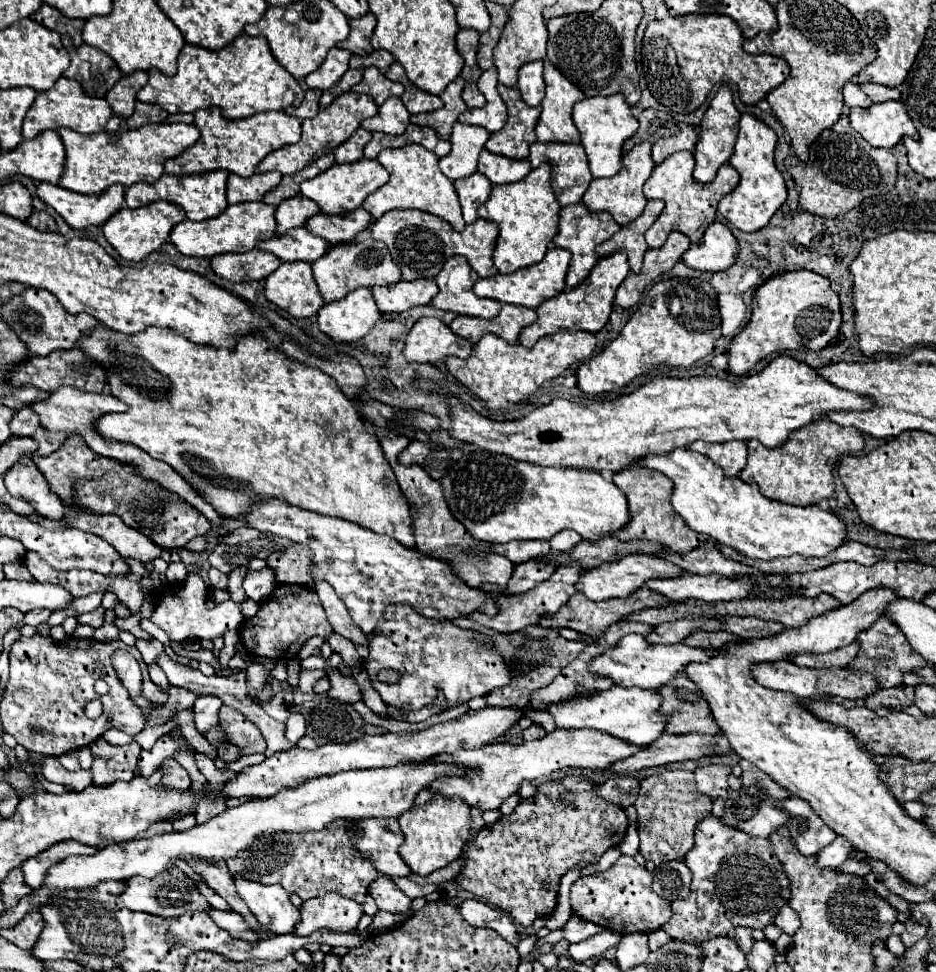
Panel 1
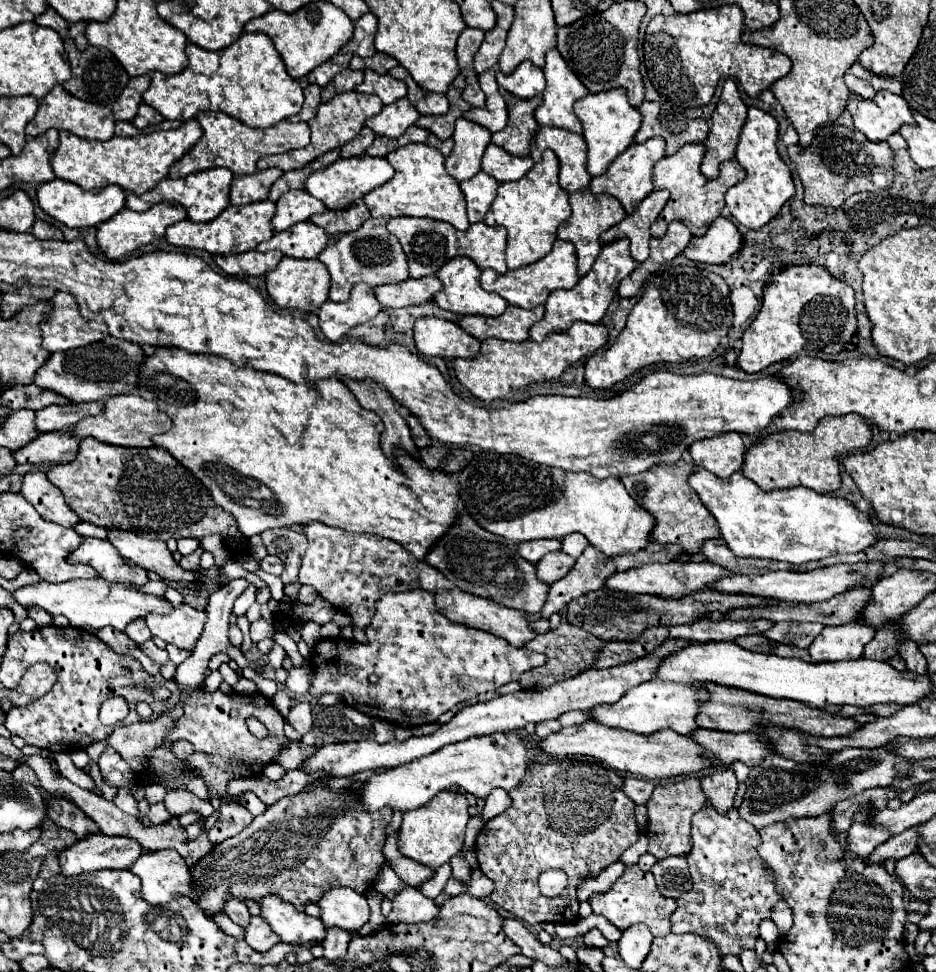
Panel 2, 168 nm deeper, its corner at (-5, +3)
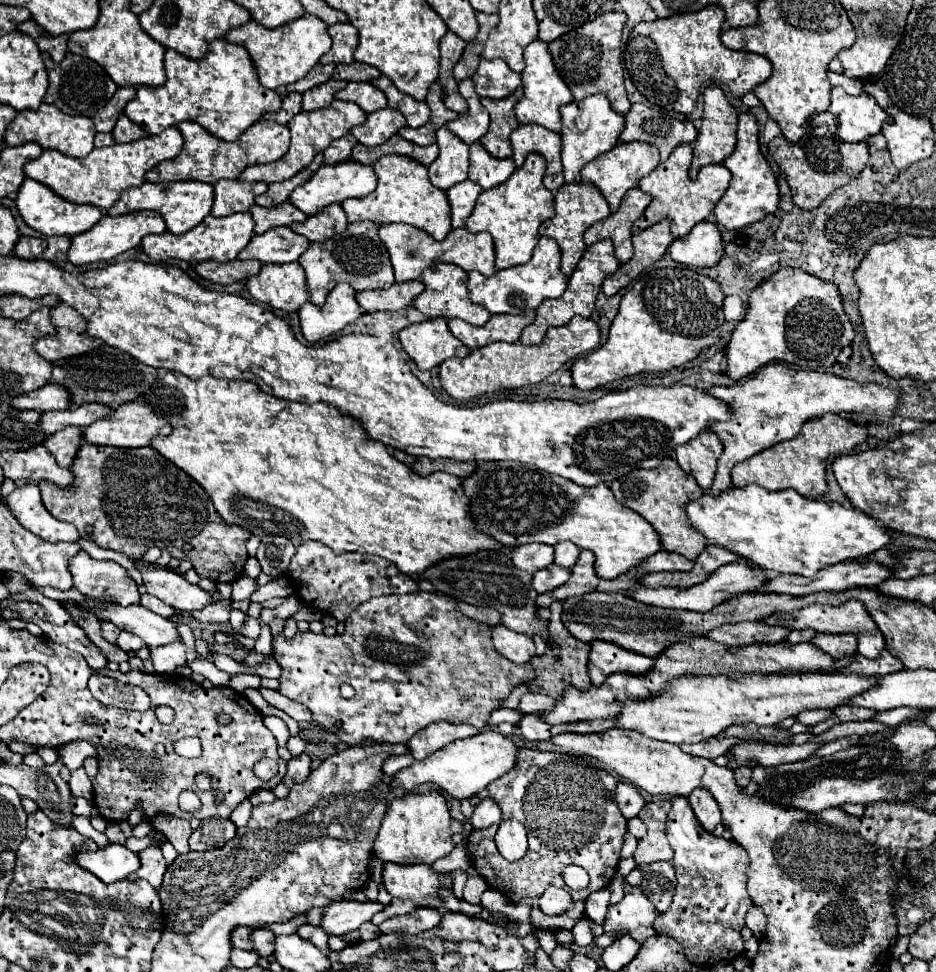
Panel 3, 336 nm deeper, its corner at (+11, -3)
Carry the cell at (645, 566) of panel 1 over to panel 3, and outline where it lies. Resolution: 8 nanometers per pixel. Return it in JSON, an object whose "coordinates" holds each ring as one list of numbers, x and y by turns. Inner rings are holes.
{"coordinates":[[740,560,740,562,734,562,734,564,720,566,706,582,690,586,690,588,670,588,670,586,648,588,648,586,636,582,634,590,628,592,628,594,642,604,652,604,652,606,668,608,668,610,712,610,714,606,724,602,724,598,732,598,732,596,744,594,744,592,758,592,760,586,764,586,766,580,768,580,766,570,762,570,762,568,752,570,752,564,748,560]]}

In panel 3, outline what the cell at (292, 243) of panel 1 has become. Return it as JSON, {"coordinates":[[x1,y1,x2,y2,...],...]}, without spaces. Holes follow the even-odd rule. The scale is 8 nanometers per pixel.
{"coordinates":[[272,228,262,236,252,236,250,244,240,252,240,260,260,260,264,264,296,262,306,252,310,240,292,232,290,228]]}

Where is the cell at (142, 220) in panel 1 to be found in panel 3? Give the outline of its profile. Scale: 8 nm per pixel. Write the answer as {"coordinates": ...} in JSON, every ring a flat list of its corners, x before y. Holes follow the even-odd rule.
{"coordinates":[[150,210,132,212,132,214,124,214,124,216,104,214,96,226,92,226,88,232,76,234,72,238,72,246,68,250,68,260,72,264,92,264,92,262,100,262,100,260,112,260,118,254,140,246,140,240,144,236,160,234,164,230,166,230,166,222,162,220,162,216,156,212,150,212]]}

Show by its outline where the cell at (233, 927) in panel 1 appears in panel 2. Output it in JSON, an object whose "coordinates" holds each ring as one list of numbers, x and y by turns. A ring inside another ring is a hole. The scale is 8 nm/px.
{"coordinates":[[252,918,250,926,246,928,246,938,244,938,254,950,258,952,266,952,268,948,276,946,280,942,280,936,276,936,272,932,272,928,268,928,268,924,264,924,262,918]]}

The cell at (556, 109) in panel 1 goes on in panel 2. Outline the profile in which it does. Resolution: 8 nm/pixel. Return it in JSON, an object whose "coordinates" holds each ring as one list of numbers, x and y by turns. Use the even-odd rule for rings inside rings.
{"coordinates":[[558,50,546,52,546,64,542,70,546,76,546,90,542,94,542,104,534,112,536,122,540,126,556,126,582,134,582,124,576,118,572,104,586,96,588,88,568,68]]}

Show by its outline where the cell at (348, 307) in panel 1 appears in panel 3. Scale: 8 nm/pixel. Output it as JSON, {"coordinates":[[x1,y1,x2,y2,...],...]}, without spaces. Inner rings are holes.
{"coordinates":[[338,284,326,298,324,306,314,306,306,302,298,316,302,334,308,342,318,342,340,332,344,326,352,324,364,310,356,302,356,290,348,284]]}

